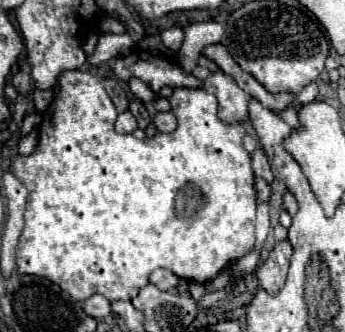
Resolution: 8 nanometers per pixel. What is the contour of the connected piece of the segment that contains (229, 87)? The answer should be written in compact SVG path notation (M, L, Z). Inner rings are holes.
M222 71L208 75L204 89L218 99L218 117L226 123L238 123L248 117L248 95L236 85L232 77Z

